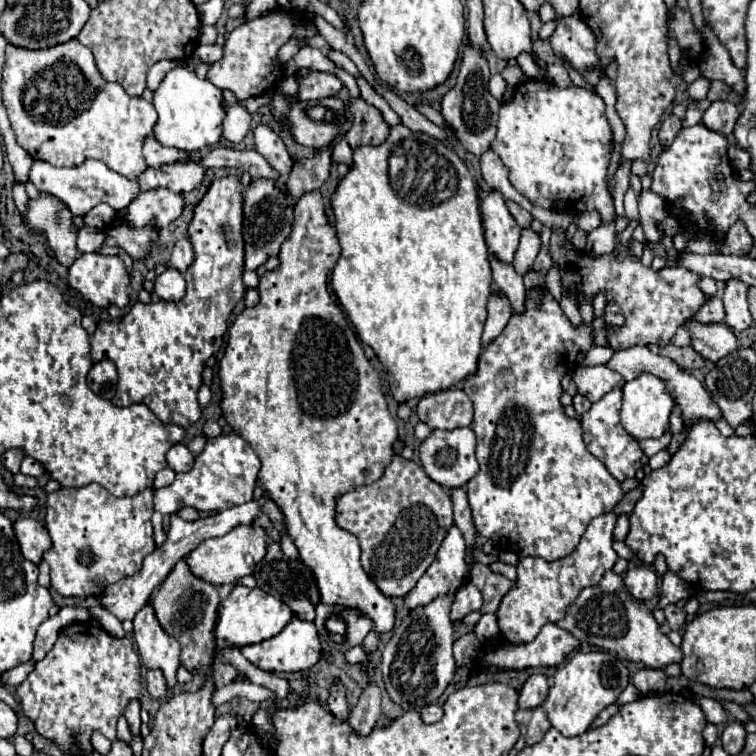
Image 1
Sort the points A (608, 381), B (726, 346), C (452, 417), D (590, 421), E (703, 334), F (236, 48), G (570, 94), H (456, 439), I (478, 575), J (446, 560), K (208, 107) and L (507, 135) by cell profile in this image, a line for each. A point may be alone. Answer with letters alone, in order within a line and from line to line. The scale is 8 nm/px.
A
B E
C
D
F
G L
H
I
J
K

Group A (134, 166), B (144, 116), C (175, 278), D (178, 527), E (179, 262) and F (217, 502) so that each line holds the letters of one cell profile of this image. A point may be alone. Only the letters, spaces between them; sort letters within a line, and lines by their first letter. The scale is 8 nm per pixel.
A B
C
D
E
F

